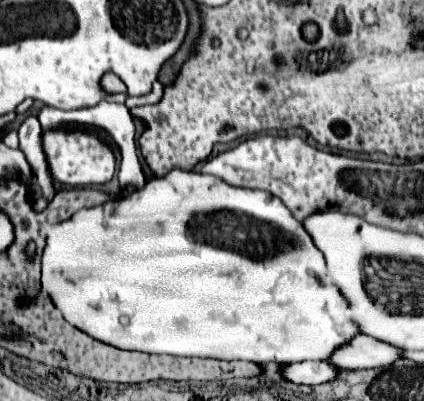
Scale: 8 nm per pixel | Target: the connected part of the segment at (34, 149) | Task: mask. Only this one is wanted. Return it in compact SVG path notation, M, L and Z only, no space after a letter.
M28 116L20 130L18 130L18 138L20 138L20 150L26 154L30 166L32 166L32 174L34 174L34 182L40 184L44 198L50 202L56 194L54 190L54 182L48 170L48 162L46 156L42 152L42 128L36 116Z

